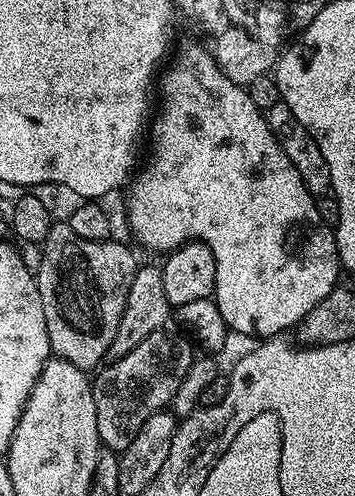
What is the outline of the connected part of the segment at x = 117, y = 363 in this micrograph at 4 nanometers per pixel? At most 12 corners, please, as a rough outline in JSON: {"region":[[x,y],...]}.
{"region":[[167,333],[94,375],[97,432],[129,447],[172,405],[193,346]]}

